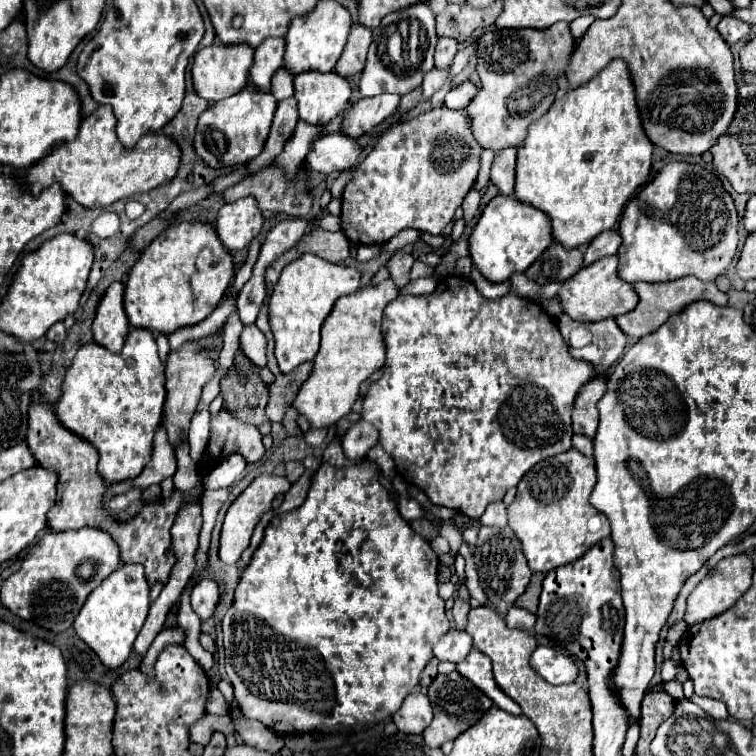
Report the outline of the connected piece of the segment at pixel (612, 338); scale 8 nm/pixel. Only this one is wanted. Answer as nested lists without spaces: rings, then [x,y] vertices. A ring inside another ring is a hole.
[[[603,319],[597,323],[589,323],[589,329],[593,331],[593,341],[581,349],[569,347],[569,353],[575,359],[593,365],[595,377],[601,377],[601,375],[607,375],[607,371],[623,355],[627,337],[617,327],[615,319]]]

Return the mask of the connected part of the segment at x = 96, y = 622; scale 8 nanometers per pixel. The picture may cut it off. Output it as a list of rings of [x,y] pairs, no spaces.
[[[121,565],[87,597],[73,623],[75,633],[97,653],[107,669],[117,669],[127,661],[133,649],[133,643],[147,619],[149,603],[149,583],[145,581],[143,567]]]

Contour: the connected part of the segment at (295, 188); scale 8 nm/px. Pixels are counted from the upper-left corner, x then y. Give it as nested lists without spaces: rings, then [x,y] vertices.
[[[263,167],[261,171],[253,173],[249,179],[243,179],[241,183],[229,187],[225,193],[223,193],[223,201],[225,203],[233,203],[241,197],[255,197],[257,201],[257,207],[261,211],[273,211],[273,213],[289,213],[289,215],[295,215],[295,217],[305,217],[311,209],[311,195],[309,191],[305,189],[305,183],[307,183],[307,177],[305,177],[305,171],[307,167],[301,167],[297,177],[293,181],[287,181],[283,177],[283,171],[279,167]]]

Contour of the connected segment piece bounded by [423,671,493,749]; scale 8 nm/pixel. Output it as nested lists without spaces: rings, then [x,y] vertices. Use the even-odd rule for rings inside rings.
[[[451,671],[447,675],[439,673],[433,679],[433,683],[429,685],[427,697],[431,699],[435,717],[433,717],[431,725],[423,731],[423,737],[431,749],[441,747],[445,741],[455,741],[463,731],[467,731],[471,725],[475,725],[493,705],[493,701],[481,689],[477,689],[469,679],[465,679],[459,671]]]

